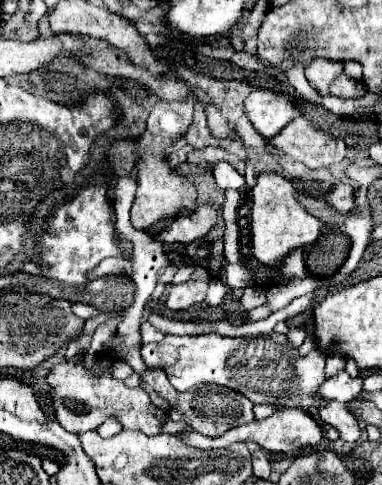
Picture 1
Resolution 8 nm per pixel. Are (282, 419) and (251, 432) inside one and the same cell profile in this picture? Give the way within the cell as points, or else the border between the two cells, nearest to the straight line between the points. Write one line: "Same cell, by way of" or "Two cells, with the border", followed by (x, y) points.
Same cell, by way of (266, 427)

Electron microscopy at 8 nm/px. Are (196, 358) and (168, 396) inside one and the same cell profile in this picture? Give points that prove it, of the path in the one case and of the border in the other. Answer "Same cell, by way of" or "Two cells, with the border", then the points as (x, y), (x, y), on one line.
Two cells, with the border (147, 369), (164, 370), (171, 386), (179, 392), (186, 392), (206, 383), (218, 384), (219, 386), (240, 392)

